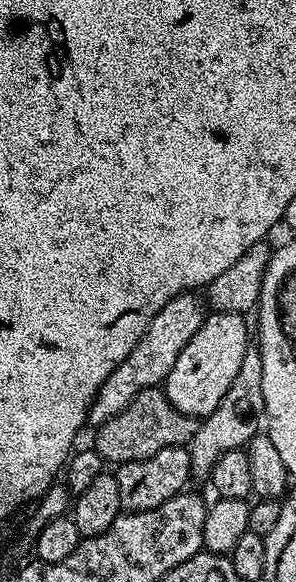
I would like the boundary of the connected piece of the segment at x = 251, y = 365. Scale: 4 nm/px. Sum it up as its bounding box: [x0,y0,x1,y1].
[190,348,266,479]

